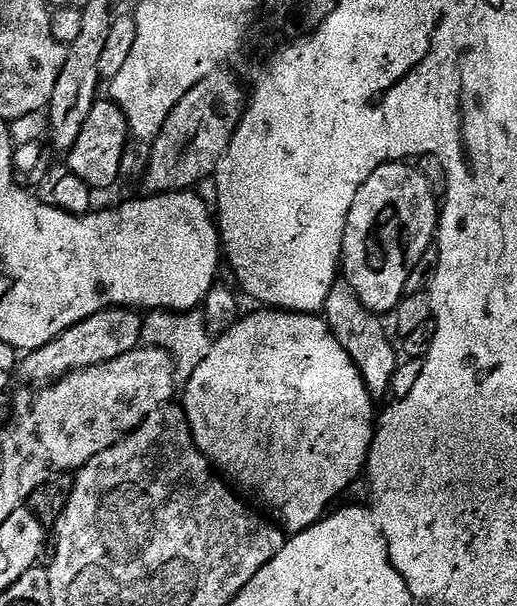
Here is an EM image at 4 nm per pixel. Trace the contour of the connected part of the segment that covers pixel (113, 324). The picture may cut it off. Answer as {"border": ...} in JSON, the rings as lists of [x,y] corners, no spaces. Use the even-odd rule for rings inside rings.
{"border":[[[104,308],[98,314],[90,314],[82,322],[70,326],[58,338],[54,338],[46,346],[27,353],[22,360],[22,376],[36,382],[51,382],[69,376],[90,366],[98,366],[110,362],[114,358],[122,358],[122,354],[130,354],[130,350],[141,347],[144,340],[144,316],[135,308]]]}

